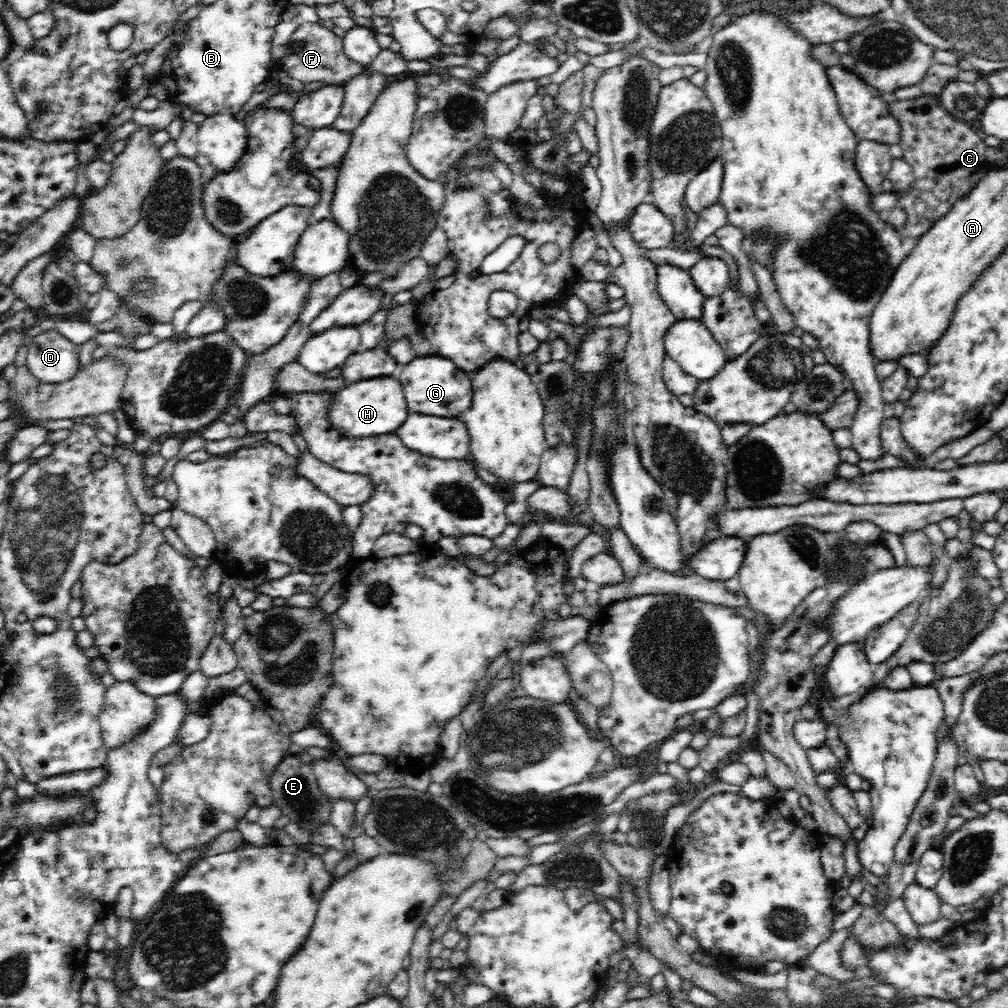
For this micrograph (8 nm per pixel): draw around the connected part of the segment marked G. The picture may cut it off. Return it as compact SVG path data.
M436 355L416 356L401 366L395 375L402 385L409 414L420 413L459 418L472 406L473 384L471 374L458 368L452 360Z

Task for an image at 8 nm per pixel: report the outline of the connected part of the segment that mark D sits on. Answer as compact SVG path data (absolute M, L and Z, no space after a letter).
M37 330L30 336L25 365L40 382L66 382L80 369L79 350L55 330Z

